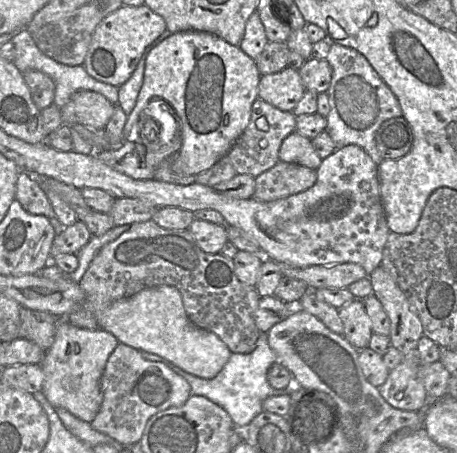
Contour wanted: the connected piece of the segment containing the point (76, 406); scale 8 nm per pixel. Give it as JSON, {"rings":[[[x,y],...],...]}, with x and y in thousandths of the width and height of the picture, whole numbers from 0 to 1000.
{"rings":[[[125,702],[116,759],[88,804],[96,823],[92,865],[107,892],[120,903],[142,903],[171,925],[197,934],[223,890],[221,839],[228,812],[258,757],[241,733],[173,724],[142,702]]]}

